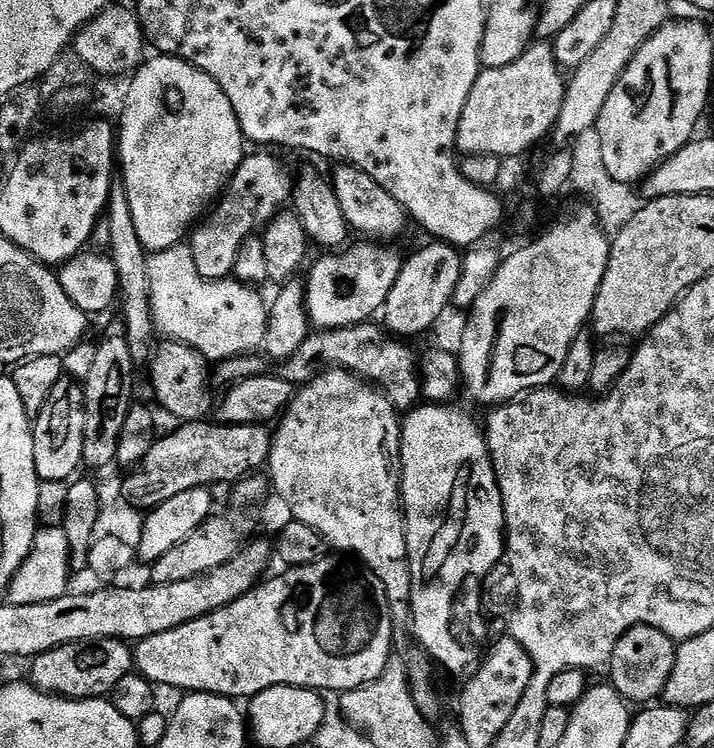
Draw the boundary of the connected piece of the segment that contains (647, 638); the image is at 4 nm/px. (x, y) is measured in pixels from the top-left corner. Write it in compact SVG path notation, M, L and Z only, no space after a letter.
M639 624L626 634L614 646L610 661L612 684L620 696L633 700L636 706L648 706L659 701L664 694L666 682L670 682L670 670L674 670L677 641L671 640L654 626Z

